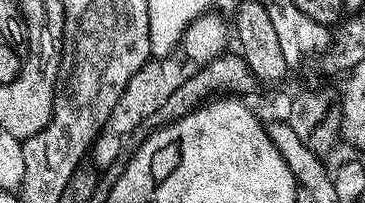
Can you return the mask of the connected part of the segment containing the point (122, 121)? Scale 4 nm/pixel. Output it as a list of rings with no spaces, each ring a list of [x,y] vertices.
[[[152,58],[141,69],[137,69],[133,77],[129,77],[129,85],[125,85],[125,93],[117,97],[117,105],[113,105],[113,113],[109,113],[109,121],[100,129],[94,141],[93,163],[96,168],[107,168],[111,162],[116,160],[127,134],[142,121],[144,115],[156,112],[185,83],[187,77],[197,70],[196,64],[183,64],[181,60],[175,58]]]

